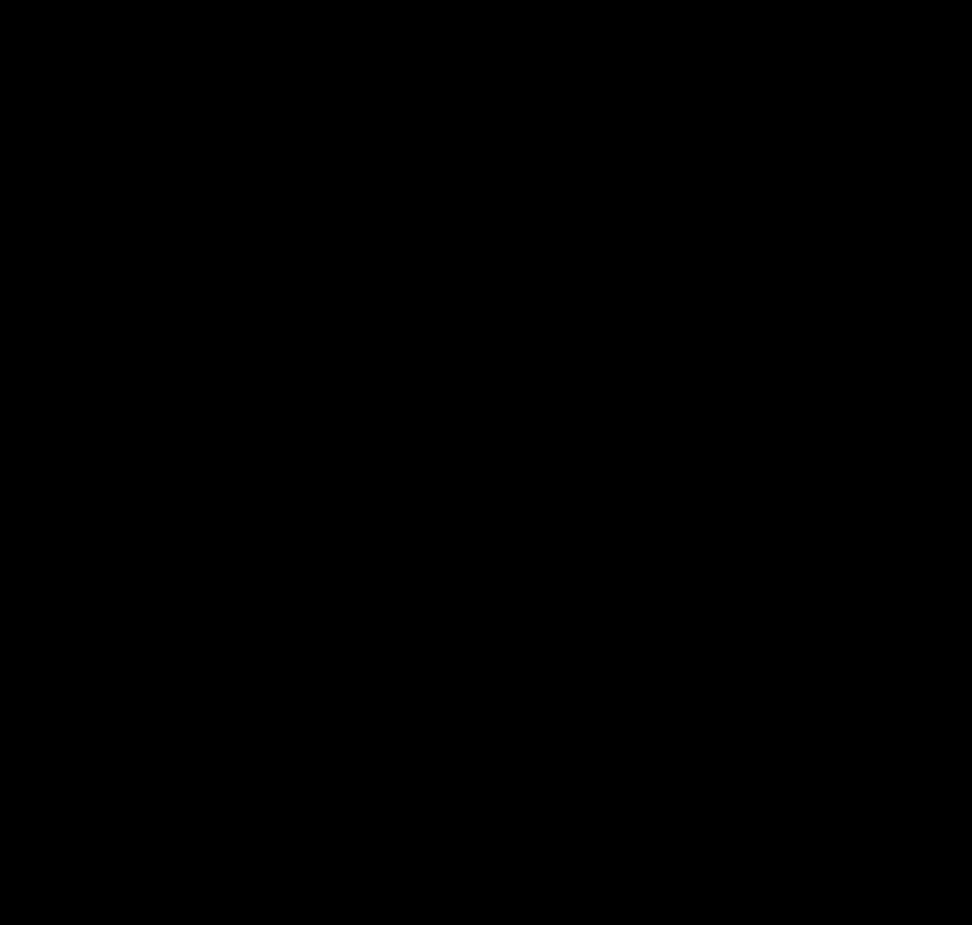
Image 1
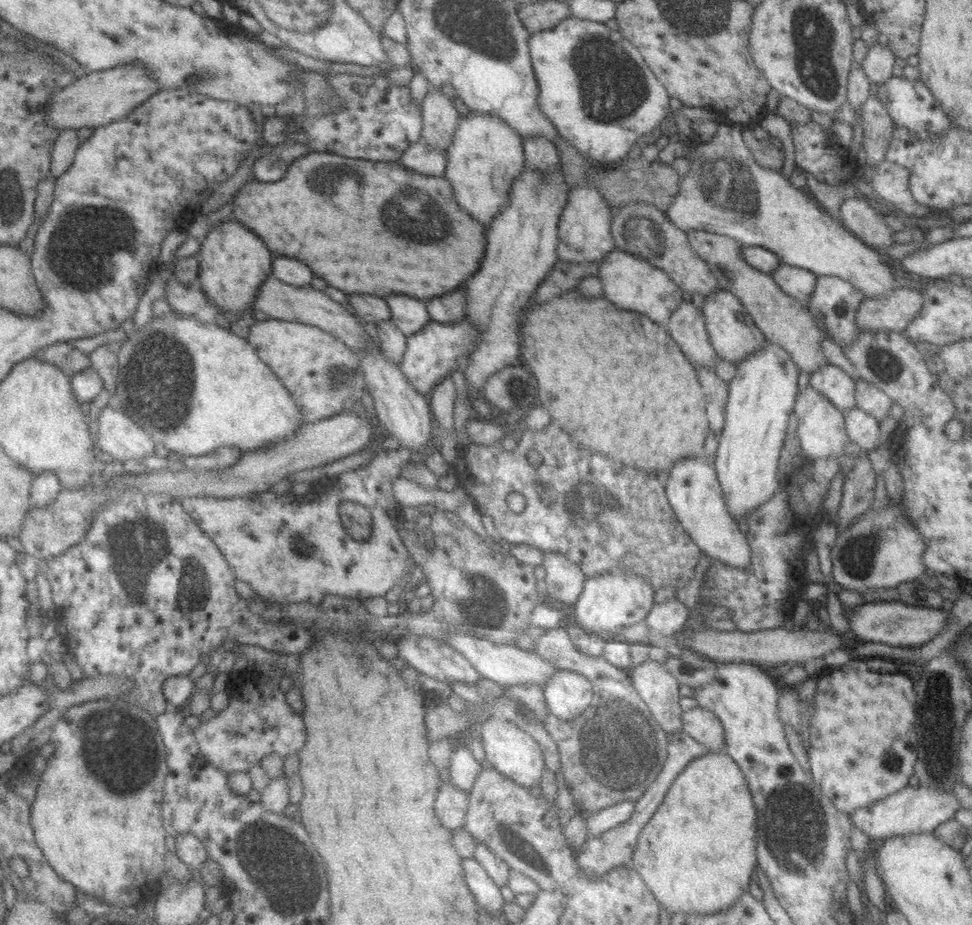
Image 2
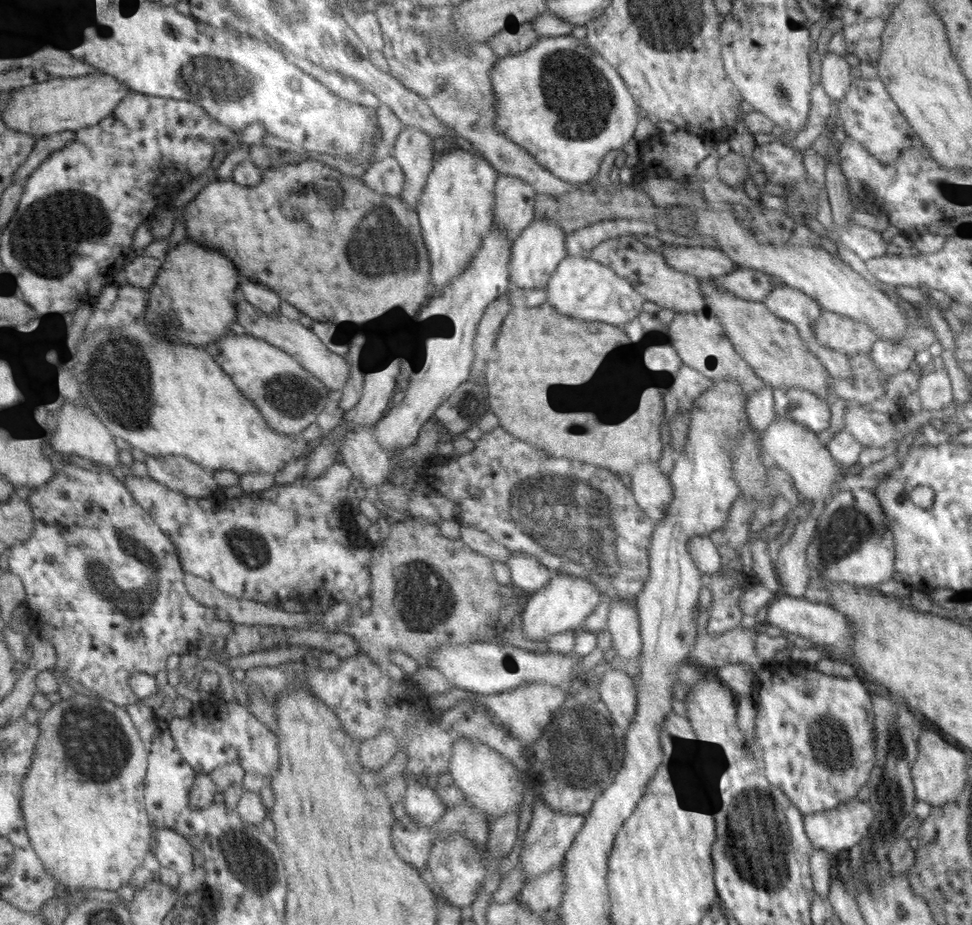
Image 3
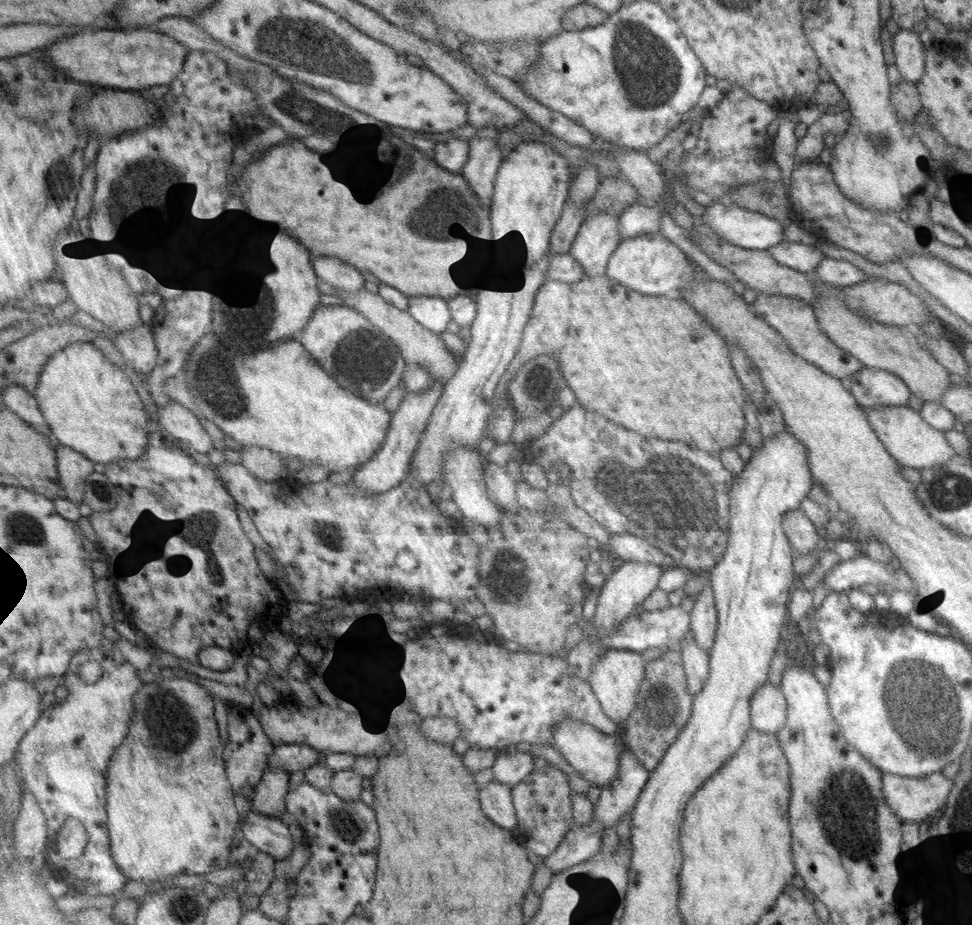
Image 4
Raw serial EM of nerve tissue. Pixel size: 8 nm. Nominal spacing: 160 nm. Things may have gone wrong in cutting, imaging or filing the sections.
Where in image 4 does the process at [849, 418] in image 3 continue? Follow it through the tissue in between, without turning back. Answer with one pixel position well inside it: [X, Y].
[966, 403]

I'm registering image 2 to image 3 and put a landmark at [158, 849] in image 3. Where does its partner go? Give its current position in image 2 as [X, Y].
[178, 862]

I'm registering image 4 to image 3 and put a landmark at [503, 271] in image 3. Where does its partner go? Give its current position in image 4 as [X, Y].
[578, 239]

